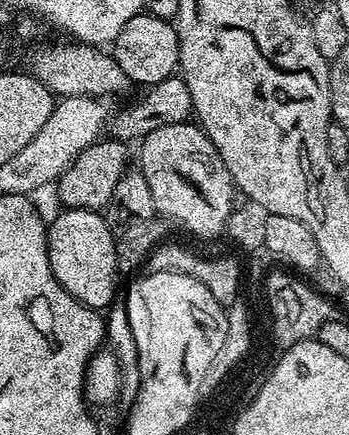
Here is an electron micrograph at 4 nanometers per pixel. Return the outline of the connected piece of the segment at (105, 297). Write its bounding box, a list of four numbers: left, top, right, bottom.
[47,209,117,309]

